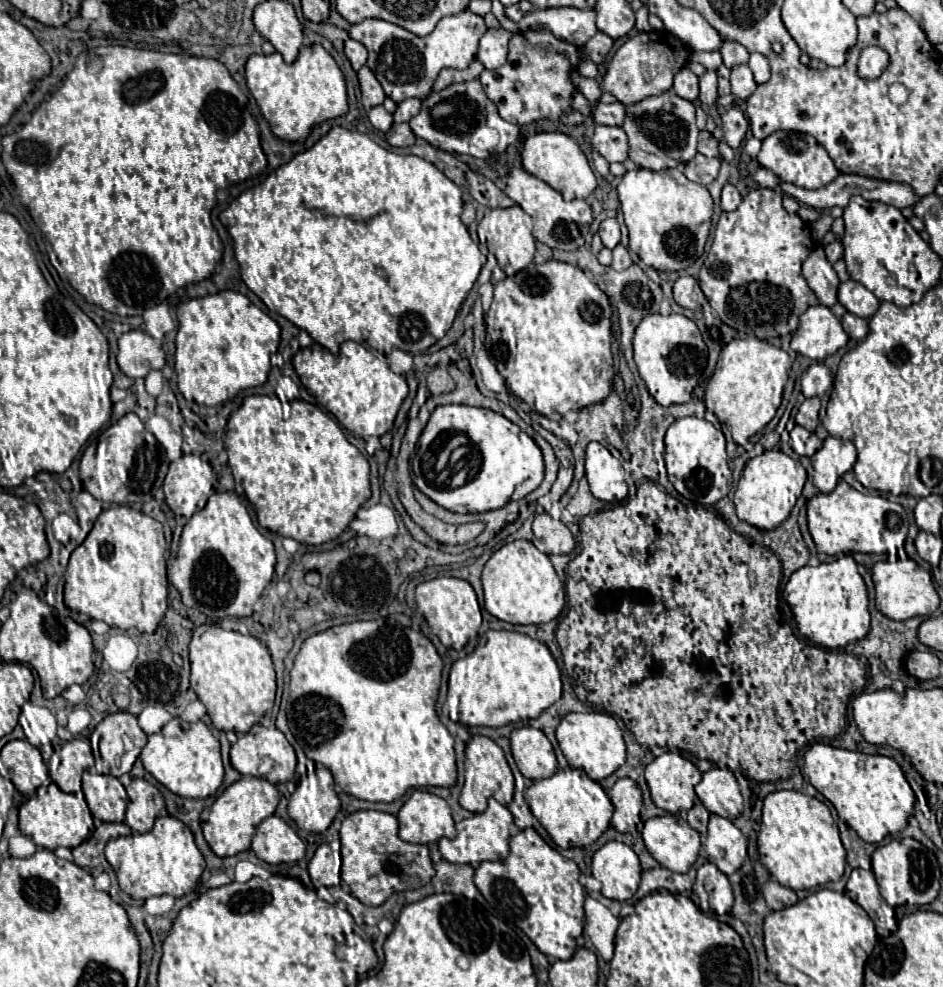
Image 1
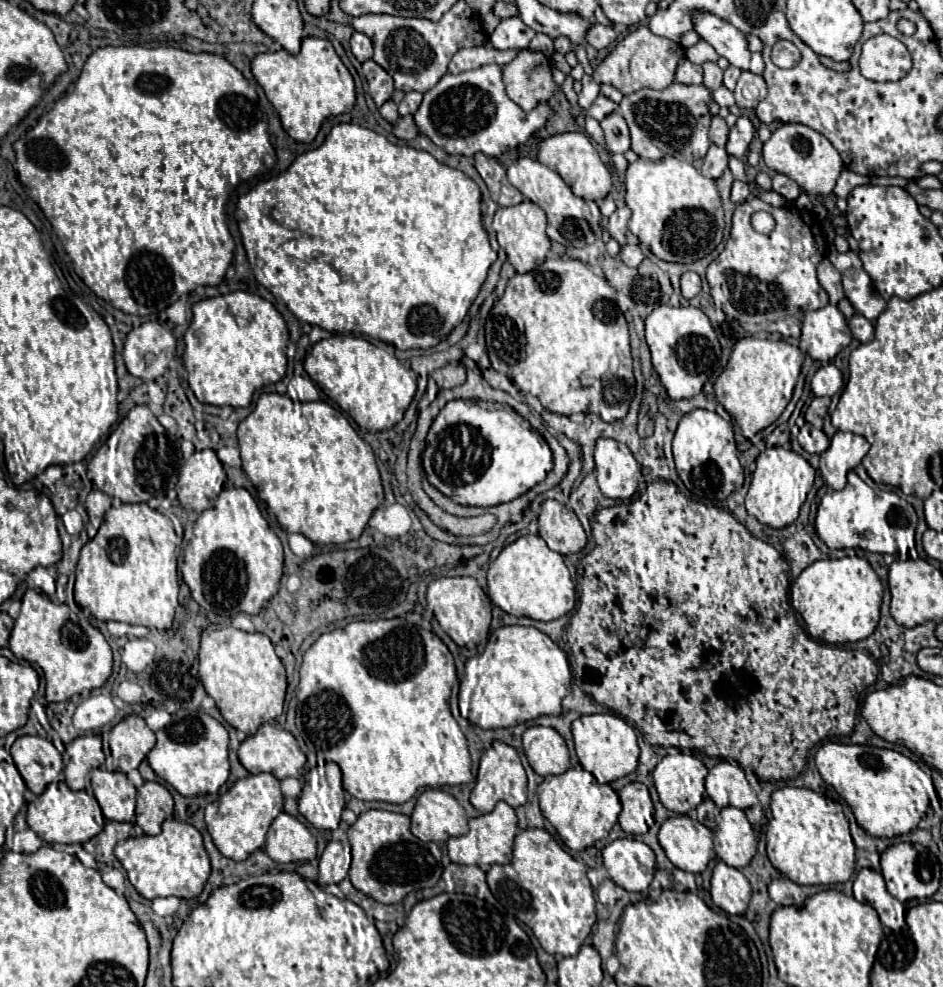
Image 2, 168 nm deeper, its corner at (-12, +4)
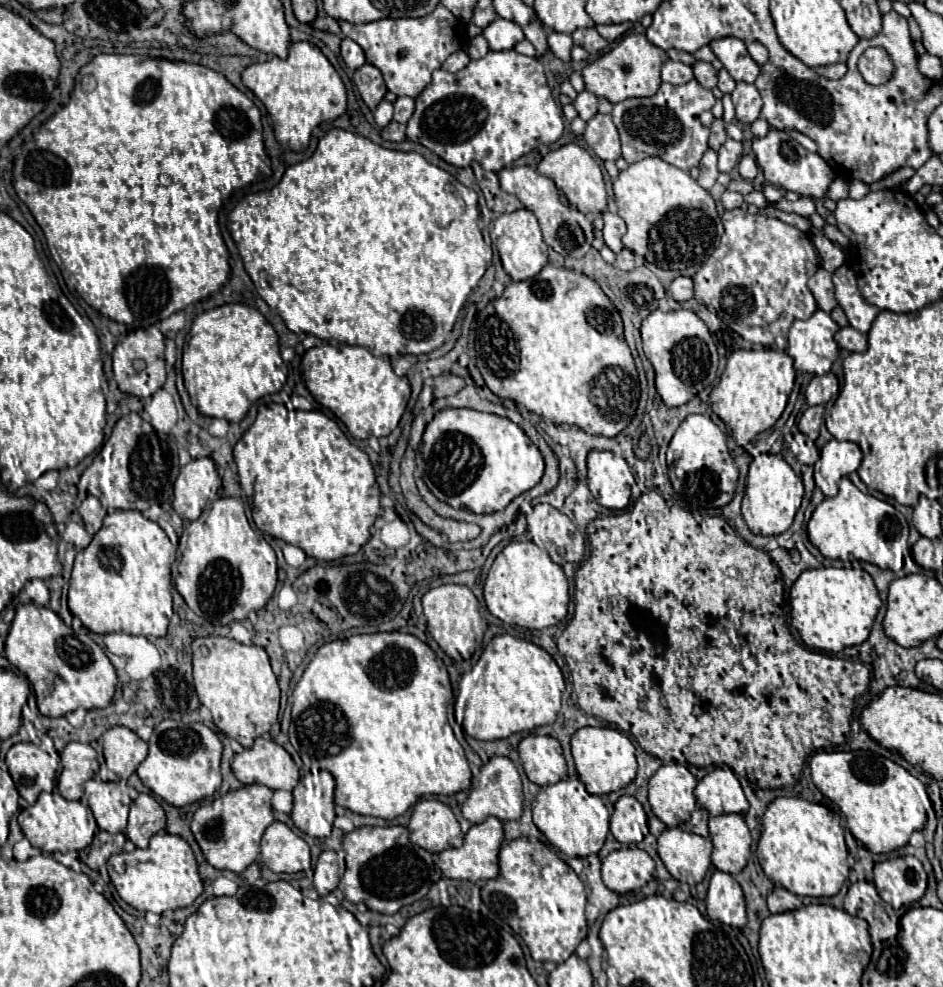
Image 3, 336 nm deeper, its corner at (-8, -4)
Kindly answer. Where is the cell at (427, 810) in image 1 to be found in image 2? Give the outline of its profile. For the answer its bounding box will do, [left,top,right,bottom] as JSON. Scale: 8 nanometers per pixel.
[412,788,468,842]

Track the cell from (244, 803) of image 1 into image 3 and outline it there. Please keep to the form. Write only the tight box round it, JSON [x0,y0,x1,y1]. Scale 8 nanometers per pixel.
[192,784,274,874]

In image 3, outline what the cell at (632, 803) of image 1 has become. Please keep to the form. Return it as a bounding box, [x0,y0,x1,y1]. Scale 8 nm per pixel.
[610,796,646,844]

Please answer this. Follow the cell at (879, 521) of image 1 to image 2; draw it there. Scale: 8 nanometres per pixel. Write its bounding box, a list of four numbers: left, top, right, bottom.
[816,472,918,554]

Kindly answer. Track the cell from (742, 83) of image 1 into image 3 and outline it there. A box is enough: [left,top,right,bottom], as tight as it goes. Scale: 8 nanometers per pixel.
[732,82,762,124]

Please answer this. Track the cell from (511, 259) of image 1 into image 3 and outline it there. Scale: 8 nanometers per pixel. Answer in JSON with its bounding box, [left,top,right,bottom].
[490,208,548,280]

